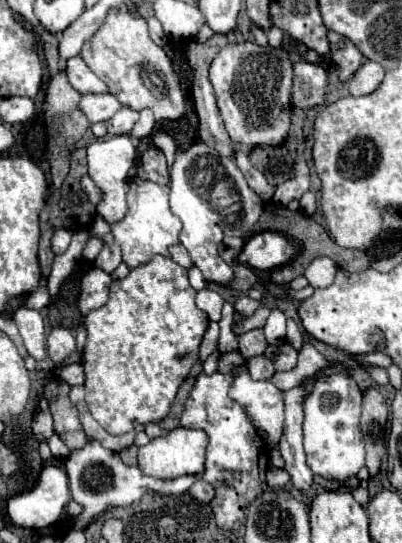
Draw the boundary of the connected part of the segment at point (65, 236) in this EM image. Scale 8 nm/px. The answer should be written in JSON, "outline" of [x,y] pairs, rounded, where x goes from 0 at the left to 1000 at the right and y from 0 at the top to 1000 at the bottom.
{"outline":[[[142,424],[142,427],[132,431],[127,457],[132,457],[132,464],[137,464],[137,468],[152,468],[152,464],[162,464],[162,460],[167,460],[172,446],[177,446],[177,427],[172,427],[172,424]]]}

